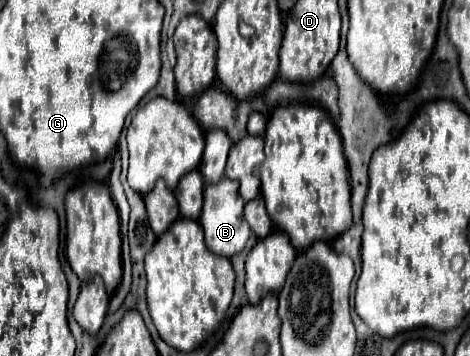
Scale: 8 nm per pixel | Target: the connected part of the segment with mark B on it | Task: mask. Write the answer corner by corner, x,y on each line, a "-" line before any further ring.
223,176
219,182
205,186
203,198
205,198
205,202
203,202
199,222
201,222
203,230
205,230
205,246
213,254
219,254
219,256
225,256
225,258
231,258
231,256
239,254
245,248
245,244
247,244
247,240
251,236
251,230
249,230
249,224
243,218
245,200
239,194
237,182

